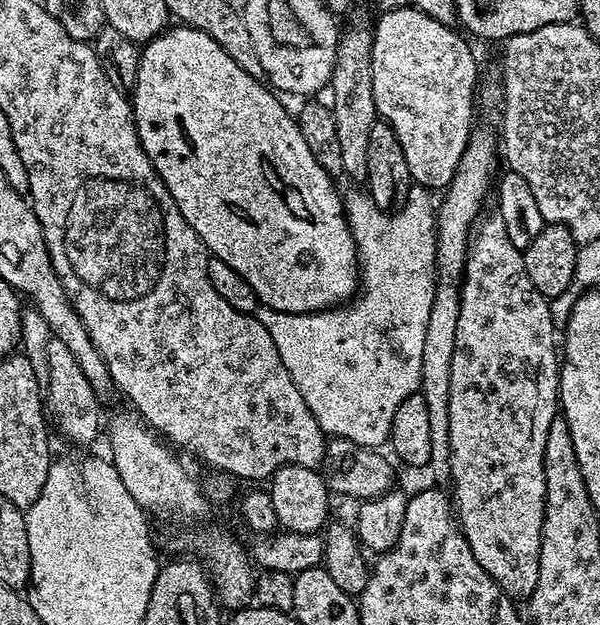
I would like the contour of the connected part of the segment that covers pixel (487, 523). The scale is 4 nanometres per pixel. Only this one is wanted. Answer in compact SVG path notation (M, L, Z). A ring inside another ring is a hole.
M491 212L491 213L492 213L492 214L488 214L488 215L486 215L486 214L487 214L487 213L485 213L485 214L484 214L484 215L483 215L483 217L481 217L481 218L480 218L480 219L479 219L479 221L477 221L477 223L476 223L476 225L475 225L475 227L474 227L474 229L473 229L473 231L472 231L472 233L471 233L471 235L470 235L470 237L469 237L469 240L468 240L468 259L466 259L466 261L464 261L464 277L463 277L463 279L462 279L462 281L461 281L461 283L460 283L460 311L459 311L459 312L458 312L458 332L457 332L457 333L456 333L456 335L455 335L455 336L454 336L454 360L450 360L450 452L451 452L451 453L452 453L452 476L451 476L451 479L450 479L450 486L453 486L453 488L454 488L454 489L456 489L456 498L455 498L455 494L454 494L454 510L455 510L455 513L456 513L456 514L457 514L457 515L458 515L458 525L459 525L459 527L460 527L460 529L461 529L461 530L463 530L463 531L464 531L464 539L466 539L466 541L467 541L467 542L468 542L468 543L469 543L469 544L470 544L470 552L474 552L474 560L478 560L478 564L482 564L482 568L486 568L486 572L487 572L487 573L488 573L488 574L489 574L489 576L490 576L490 577L492 577L492 578L493 578L493 579L494 579L494 580L495 580L495 581L496 581L496 583L497 583L497 584L499 584L499 585L500 585L500 586L501 586L501 587L502 587L502 588L503 588L503 589L504 589L504 592L505 592L505 594L507 594L507 595L508 595L508 597L509 597L509 598L511 598L511 599L513 599L513 600L521 600L521 599L520 599L520 598L524 598L524 600L528 600L528 599L531 599L531 597L532 597L532 593L533 593L533 592L534 592L534 588L535 588L535 587L536 587L536 585L537 585L537 584L538 584L538 560L539 560L539 559L540 559L540 541L541 541L541 540L542 540L542 524L543 524L543 523L544 523L544 501L545 501L545 500L546 500L546 468L545 468L545 467L544 467L544 453L545 453L545 452L546 452L546 436L547 436L547 435L548 435L548 433L549 433L549 432L550 432L550 424L551 424L551 423L552 423L552 422L553 422L553 421L554 421L554 419L555 419L555 418L557 418L557 416L558 416L558 391L559 391L559 389L560 389L560 364L561 364L561 359L560 359L560 358L559 358L559 357L558 357L558 326L557 326L557 323L555 323L555 322L553 322L553 320L552 320L552 308L551 308L551 305L550 305L550 302L549 302L549 299L547 299L547 298L544 298L544 297L543 297L543 296L542 296L542 292L538 292L538 288L534 288L534 284L530 284L530 276L526 276L526 264L525 264L525 263L524 263L524 256L523 256L523 253L522 253L522 251L520 251L520 250L519 250L519 249L518 249L518 248L514 248L514 244L510 244L510 236L506 236L506 228L505 228L505 227L504 227L504 225L503 225L503 224L502 224L502 216L501 216L501 215L500 215L500 213L498 213L498 212Z

